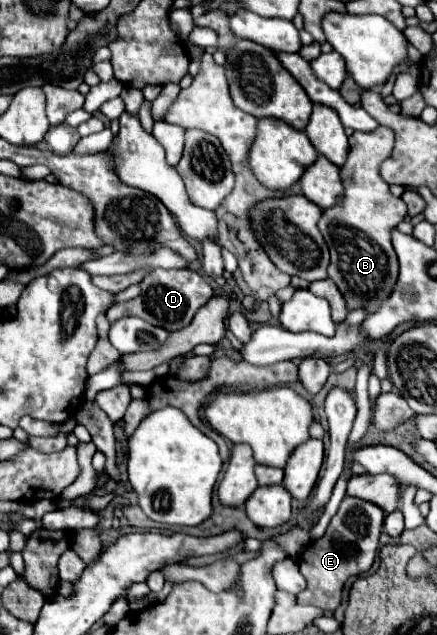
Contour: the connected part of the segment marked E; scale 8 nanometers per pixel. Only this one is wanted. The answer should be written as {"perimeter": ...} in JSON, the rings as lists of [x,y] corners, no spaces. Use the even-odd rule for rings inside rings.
{"perimeter":[[[345,497],[341,501],[339,511],[331,519],[325,535],[309,543],[299,557],[301,573],[307,579],[305,591],[297,595],[299,605],[315,605],[325,611],[335,611],[339,607],[345,581],[353,575],[361,575],[369,571],[375,561],[383,517],[385,517],[383,509],[369,501],[355,497]]]}

